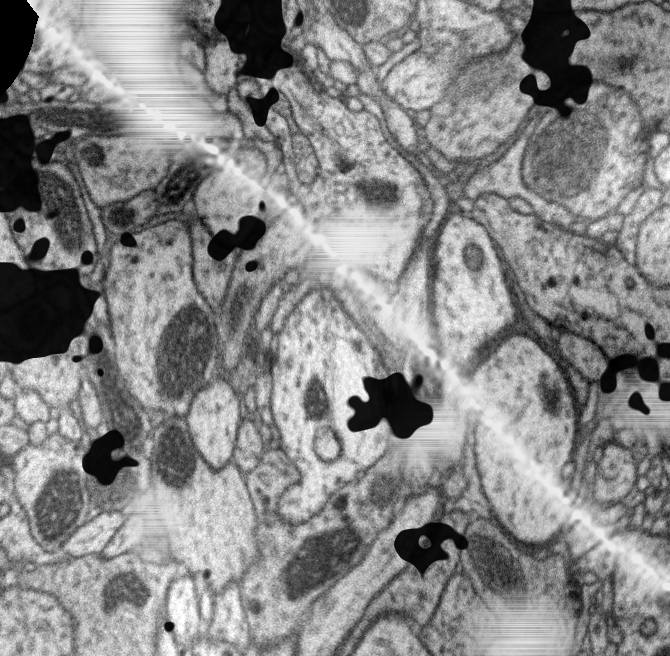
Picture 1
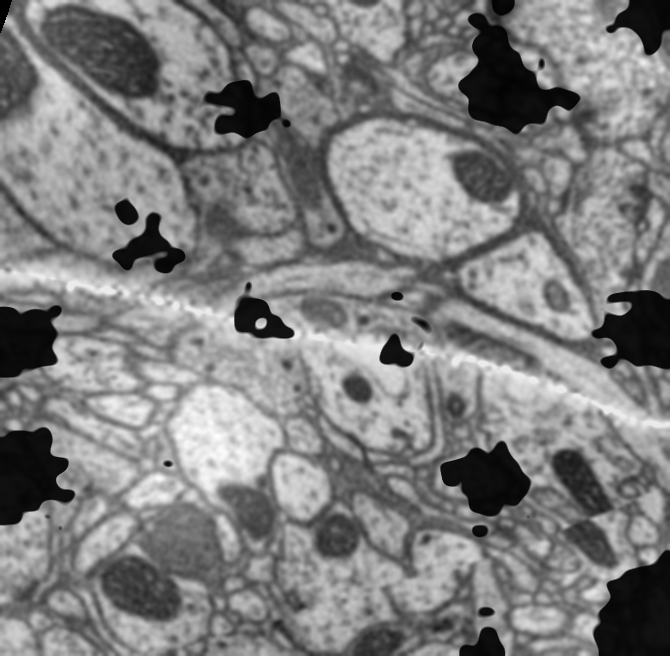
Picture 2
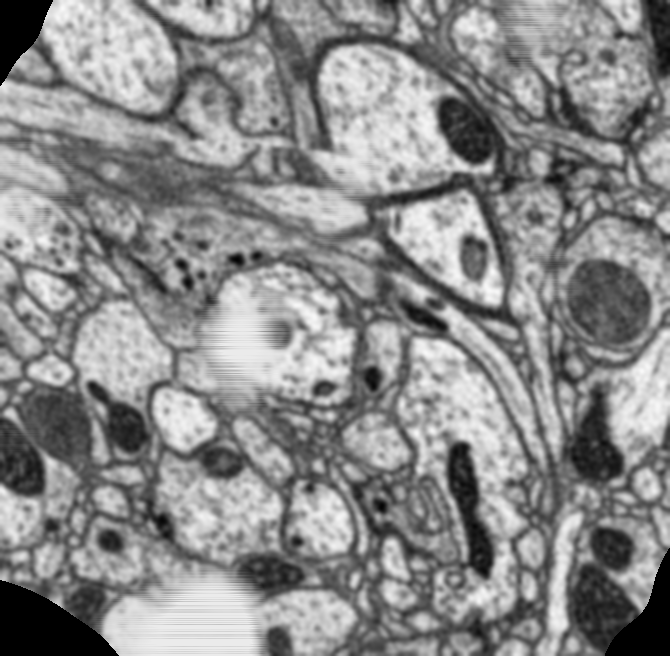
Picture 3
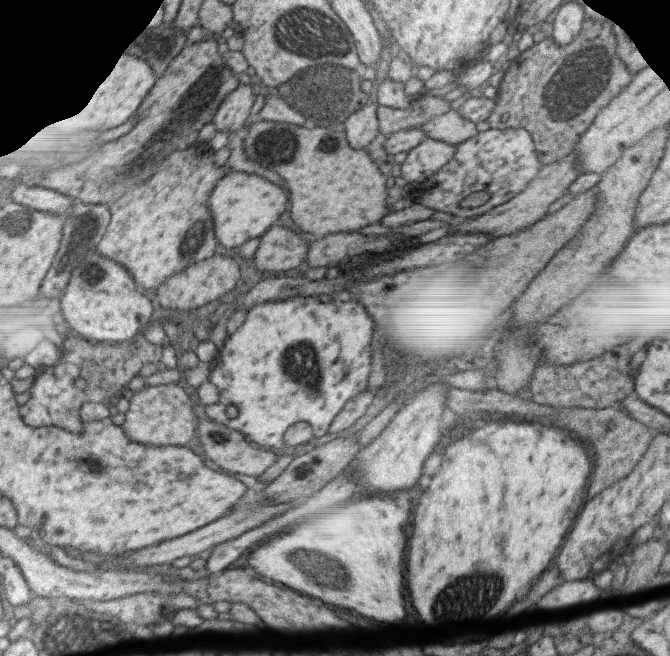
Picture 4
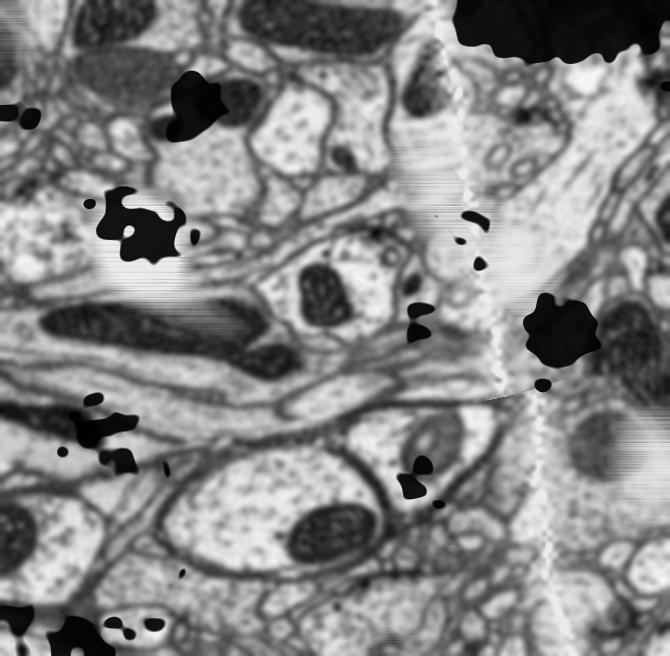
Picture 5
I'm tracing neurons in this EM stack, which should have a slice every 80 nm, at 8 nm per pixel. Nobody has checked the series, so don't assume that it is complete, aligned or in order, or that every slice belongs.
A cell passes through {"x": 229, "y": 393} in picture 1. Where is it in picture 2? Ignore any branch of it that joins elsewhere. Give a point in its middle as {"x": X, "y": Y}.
{"x": 303, "y": 489}

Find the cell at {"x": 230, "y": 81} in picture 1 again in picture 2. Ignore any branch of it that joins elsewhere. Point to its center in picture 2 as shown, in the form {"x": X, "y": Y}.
{"x": 541, "y": 620}

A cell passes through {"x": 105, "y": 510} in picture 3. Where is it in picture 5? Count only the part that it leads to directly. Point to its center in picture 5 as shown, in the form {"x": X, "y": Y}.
{"x": 249, "y": 56}

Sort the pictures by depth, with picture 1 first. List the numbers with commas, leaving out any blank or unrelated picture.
1, 2, 3, 4, 5

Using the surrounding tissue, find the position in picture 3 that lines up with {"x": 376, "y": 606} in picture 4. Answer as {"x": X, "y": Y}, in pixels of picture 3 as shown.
{"x": 469, "y": 201}

